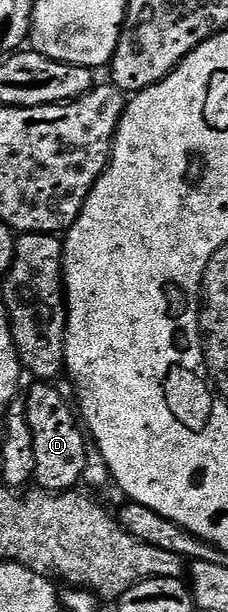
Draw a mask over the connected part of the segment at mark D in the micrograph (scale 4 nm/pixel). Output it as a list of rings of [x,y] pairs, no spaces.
[[[37,381],[33,385],[24,402],[27,423],[31,423],[31,440],[35,443],[35,481],[49,493],[68,493],[80,486],[77,484],[89,465],[87,433],[74,406],[68,405],[54,384]]]

